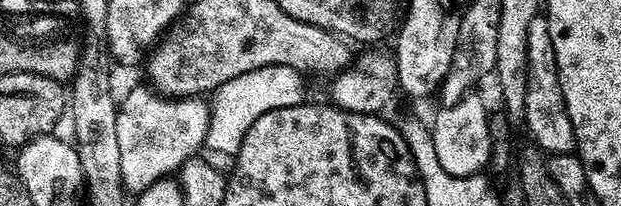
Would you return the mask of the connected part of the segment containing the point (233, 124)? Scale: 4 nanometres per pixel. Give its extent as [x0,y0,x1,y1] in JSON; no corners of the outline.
[204,65,306,156]

